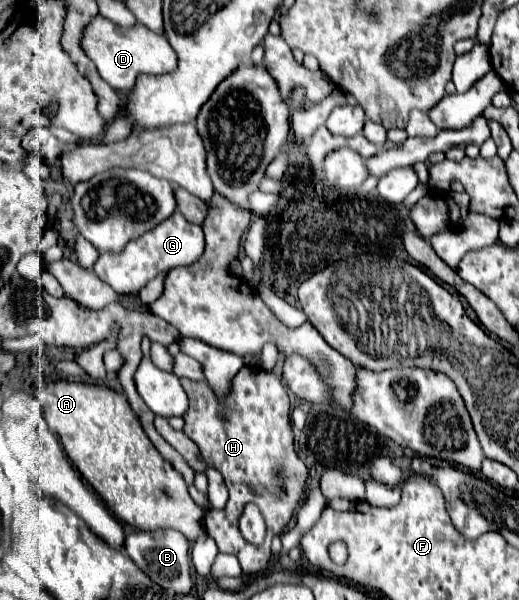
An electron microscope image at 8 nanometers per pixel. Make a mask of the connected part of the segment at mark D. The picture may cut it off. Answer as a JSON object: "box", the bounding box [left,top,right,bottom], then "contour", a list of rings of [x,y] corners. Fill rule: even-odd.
{"box":[82,16,178,92],"contour":[[[96,16],[82,38],[82,48],[88,58],[96,64],[100,76],[116,90],[116,92],[130,92],[136,86],[136,78],[140,74],[164,74],[172,72],[178,64],[176,52],[168,44],[164,36],[150,32],[144,24],[136,24],[136,28],[120,28],[114,22],[108,22],[102,16]]]}

